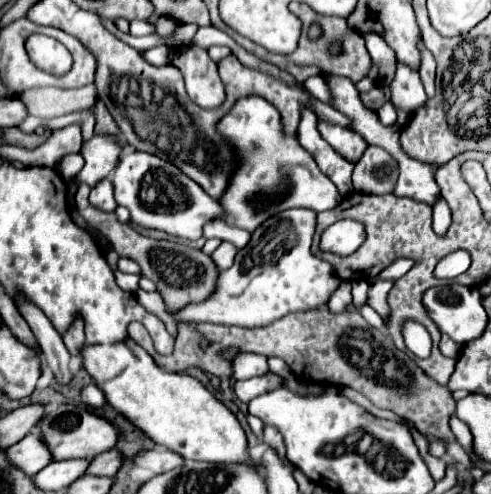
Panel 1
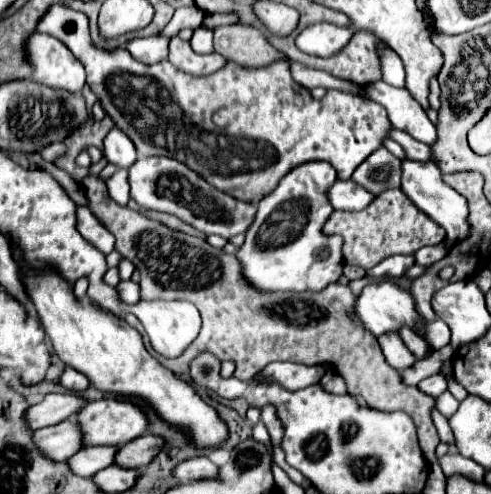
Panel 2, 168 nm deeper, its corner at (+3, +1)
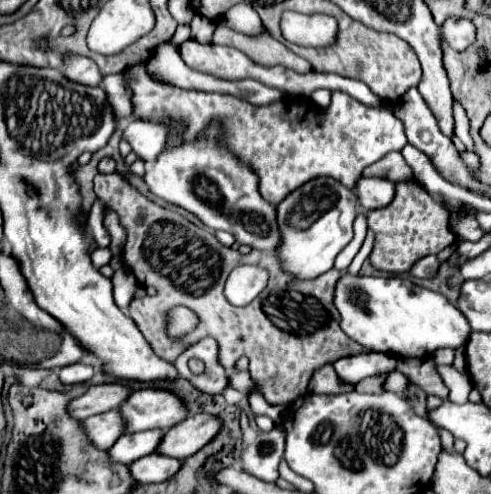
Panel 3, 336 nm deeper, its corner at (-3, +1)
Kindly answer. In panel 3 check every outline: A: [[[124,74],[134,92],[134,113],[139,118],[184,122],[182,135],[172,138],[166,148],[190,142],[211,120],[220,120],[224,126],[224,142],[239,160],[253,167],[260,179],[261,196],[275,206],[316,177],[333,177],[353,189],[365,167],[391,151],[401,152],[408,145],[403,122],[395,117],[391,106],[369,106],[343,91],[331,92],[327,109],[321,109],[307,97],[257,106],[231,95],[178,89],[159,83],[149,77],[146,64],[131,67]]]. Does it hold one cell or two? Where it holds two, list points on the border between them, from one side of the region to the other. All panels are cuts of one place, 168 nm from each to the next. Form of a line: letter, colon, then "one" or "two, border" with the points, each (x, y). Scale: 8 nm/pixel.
A: one

